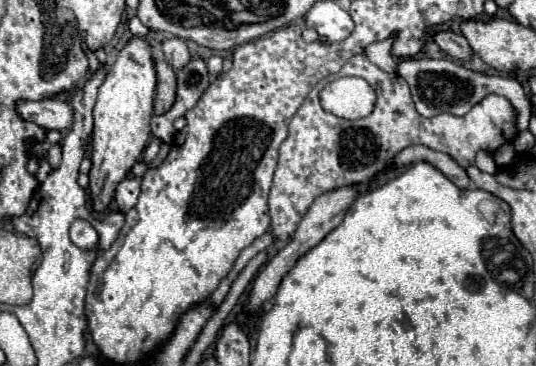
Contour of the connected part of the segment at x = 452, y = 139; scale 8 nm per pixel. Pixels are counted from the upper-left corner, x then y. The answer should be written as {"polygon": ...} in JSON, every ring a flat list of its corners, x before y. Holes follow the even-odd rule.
{"polygon":[[358,54,350,58,338,74,326,76,312,88,306,102,300,106,288,126,288,138,280,146,274,184,270,190,272,232,276,234,276,238,288,240,318,194,340,186,374,180,376,174,384,168,384,164,406,146,422,144,426,148,448,154,458,166,468,168,470,164,474,164,478,150,494,152,500,144,510,142,514,134,516,130,512,104,504,96,496,94,486,96,462,118,454,118,452,114,438,114,434,118,422,120,420,114,414,110,406,80,398,74,388,74,380,70,362,54],[342,76,360,76,368,80,370,86,376,90,378,100,370,116,362,120,344,120,322,108,322,88,334,78]]}

